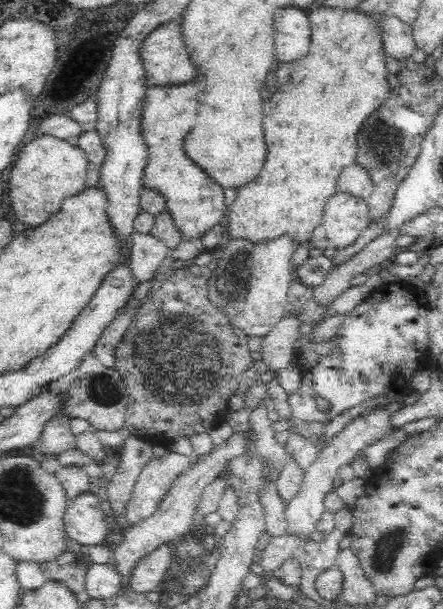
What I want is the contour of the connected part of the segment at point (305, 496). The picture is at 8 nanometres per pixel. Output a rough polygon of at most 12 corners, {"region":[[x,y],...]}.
{"region":[[385,408],[349,420],[307,465],[284,510],[310,539],[338,468],[394,430]]}

